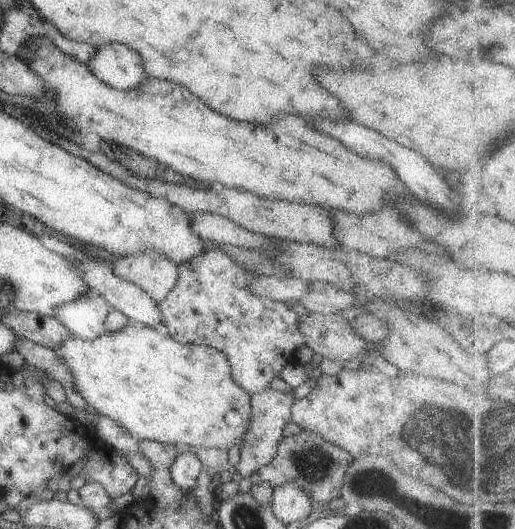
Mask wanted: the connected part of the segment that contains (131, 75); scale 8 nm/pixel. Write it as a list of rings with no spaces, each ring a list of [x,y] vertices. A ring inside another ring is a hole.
[[[115,43],[97,48],[86,67],[99,81],[121,91],[135,89],[143,79],[148,78],[139,55],[133,49]]]

